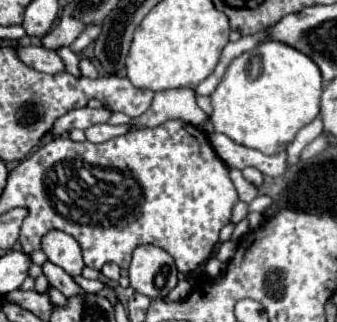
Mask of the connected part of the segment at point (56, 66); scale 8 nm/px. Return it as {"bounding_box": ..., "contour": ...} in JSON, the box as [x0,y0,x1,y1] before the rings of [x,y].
{"bounding_box":[17,46,65,74],"contour":[[[21,46],[17,48],[17,58],[29,68],[37,68],[39,72],[57,74],[65,70],[61,58],[53,50],[47,50],[43,46]]]}

